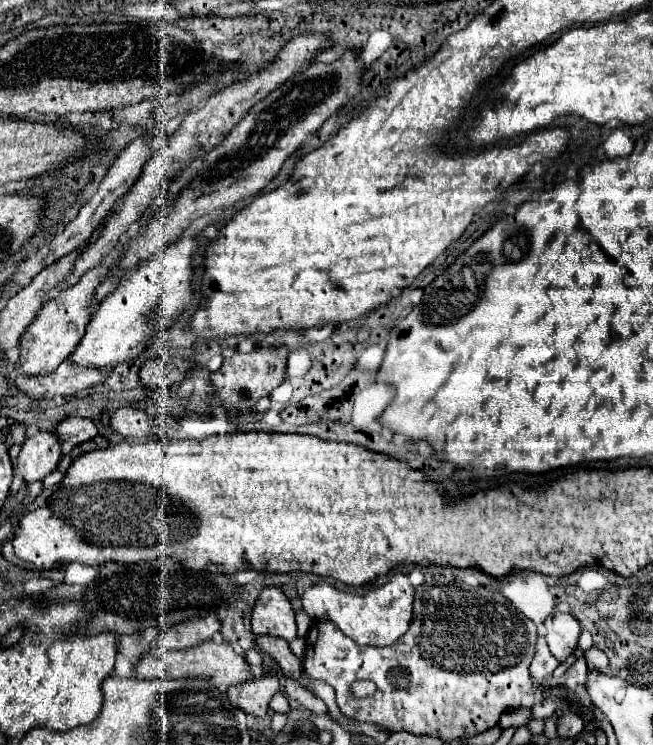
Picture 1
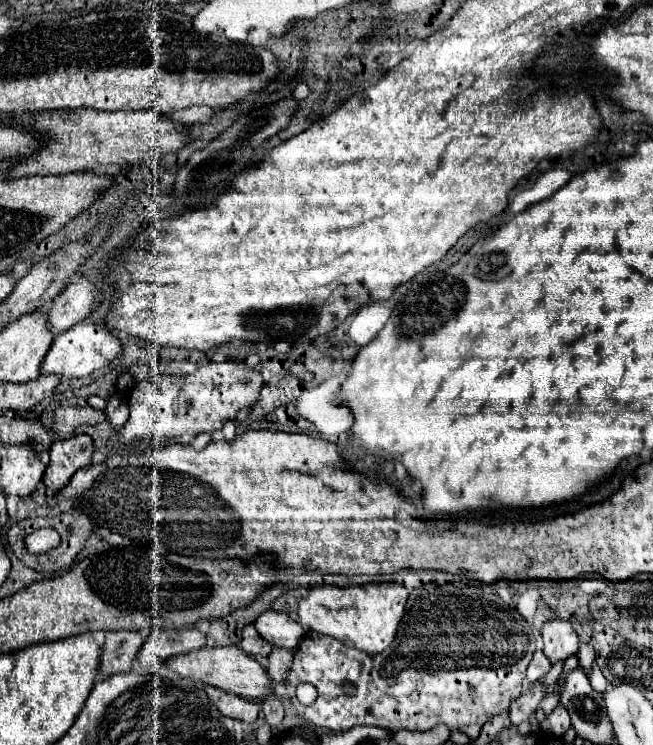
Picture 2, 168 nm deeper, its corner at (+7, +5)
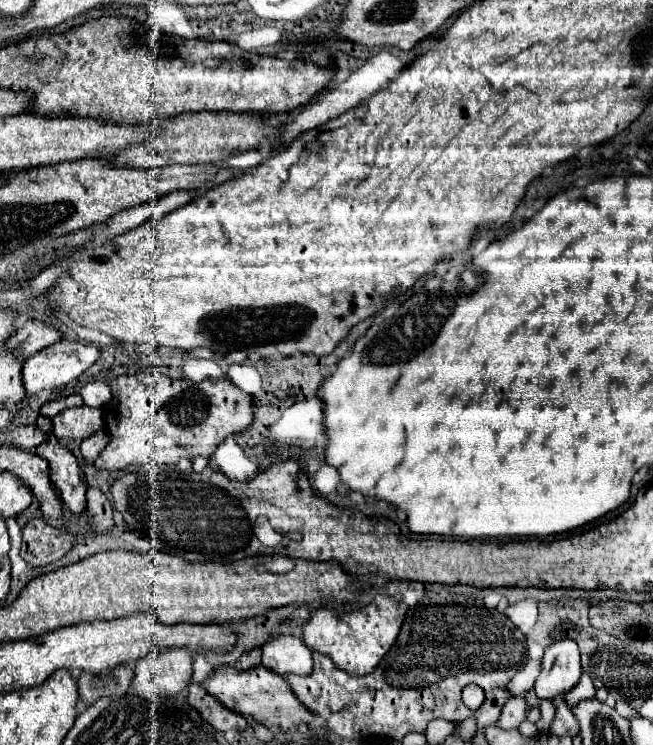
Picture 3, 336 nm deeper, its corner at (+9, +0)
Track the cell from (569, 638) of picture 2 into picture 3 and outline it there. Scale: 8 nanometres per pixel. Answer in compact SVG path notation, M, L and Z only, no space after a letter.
M571 638L555 640L547 646L543 656L543 670L535 682L535 692L541 700L555 698L565 694L579 682L581 662L579 662L579 646Z

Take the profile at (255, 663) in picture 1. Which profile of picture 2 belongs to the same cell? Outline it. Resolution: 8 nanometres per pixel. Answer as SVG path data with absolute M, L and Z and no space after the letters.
M273 651L267 659L267 671L273 681L283 683L291 665L291 653L293 651Z

